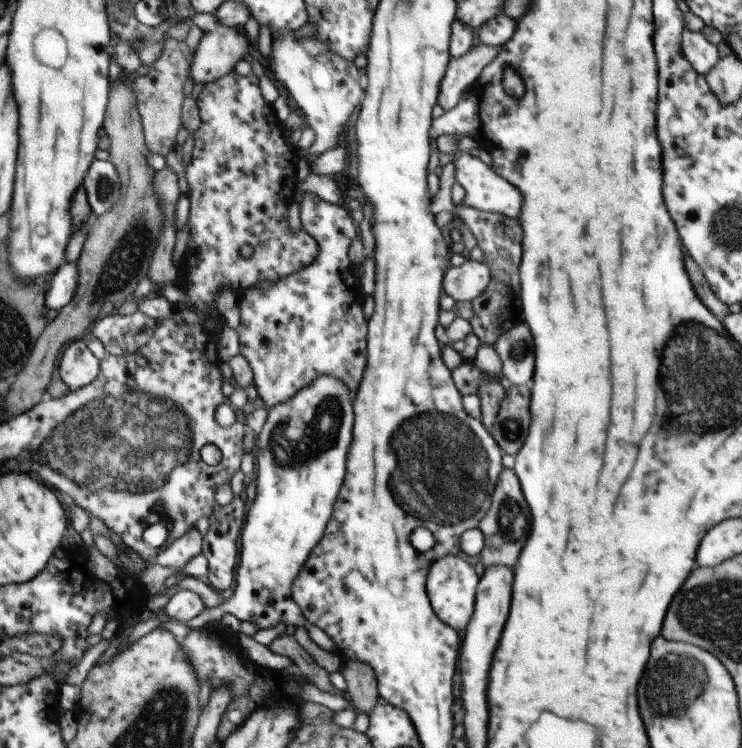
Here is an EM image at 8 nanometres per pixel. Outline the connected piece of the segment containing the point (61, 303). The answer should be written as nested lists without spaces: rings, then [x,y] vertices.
[[[64,263],[60,270],[52,274],[46,290],[44,306],[59,311],[75,296],[79,282],[79,270],[76,263]]]

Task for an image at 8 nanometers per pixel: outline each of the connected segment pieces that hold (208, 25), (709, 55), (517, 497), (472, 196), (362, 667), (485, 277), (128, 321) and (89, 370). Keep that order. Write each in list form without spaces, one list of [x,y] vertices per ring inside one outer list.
[[[196,13],[191,24],[193,23],[201,28],[204,36],[200,39],[190,63],[191,84],[213,83],[216,79],[234,72],[234,66],[239,60],[246,60],[246,56],[251,58],[248,54],[248,48],[250,48],[252,42],[244,32],[238,31],[237,27],[222,24],[216,15],[210,13]]]
[[[687,27],[681,36],[681,47],[694,70],[704,76],[721,57],[715,44],[708,42],[701,32],[690,31]]]
[[[502,469],[492,500],[486,516],[479,522],[479,529],[483,534],[483,549],[477,559],[486,569],[494,565],[514,568],[518,562],[518,556],[524,548],[524,542],[528,540],[528,534],[530,534],[530,522],[526,516],[526,512],[530,512],[530,510],[522,496],[520,482],[518,482],[514,470]]]
[[[464,152],[458,156],[455,162],[455,181],[461,184],[466,191],[463,202],[466,207],[478,211],[502,214],[512,219],[521,216],[523,200],[520,190],[516,190],[516,186],[504,180],[501,175],[496,174],[490,166],[482,162],[480,157],[474,157],[470,152]]]
[[[345,659],[339,672],[347,681],[352,708],[358,713],[368,714],[380,702],[374,669],[365,662]]]
[[[470,259],[458,268],[450,266],[443,279],[443,291],[457,302],[471,302],[486,291],[490,280],[489,266]]]
[[[114,311],[110,315],[102,315],[94,322],[93,331],[90,335],[98,337],[105,346],[106,354],[109,355],[127,355],[137,351],[141,346],[144,346],[155,333],[157,320],[147,316],[141,311],[136,311],[134,314],[121,316]]]
[[[80,339],[72,341],[64,347],[60,354],[58,372],[70,391],[82,389],[91,384],[98,374],[100,360],[88,350],[88,346]]]

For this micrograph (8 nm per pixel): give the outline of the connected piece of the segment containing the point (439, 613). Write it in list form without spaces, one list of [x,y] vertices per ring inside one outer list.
[[[462,554],[446,555],[433,562],[427,574],[426,593],[436,616],[453,630],[465,630],[475,610],[479,582],[474,561]]]

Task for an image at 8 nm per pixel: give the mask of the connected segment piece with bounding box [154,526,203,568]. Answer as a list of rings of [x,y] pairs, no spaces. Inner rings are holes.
[[[192,527],[178,540],[171,542],[154,558],[160,566],[182,568],[189,560],[199,555],[203,549],[203,535]]]

